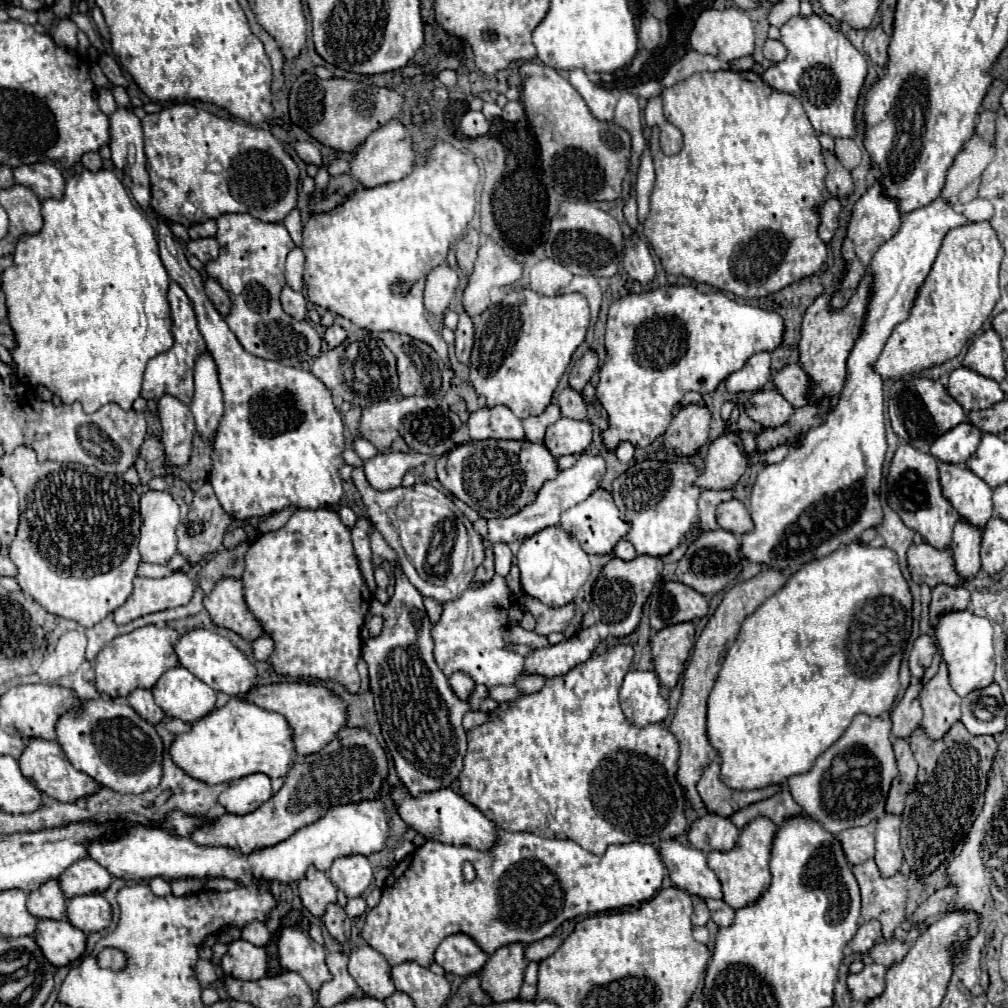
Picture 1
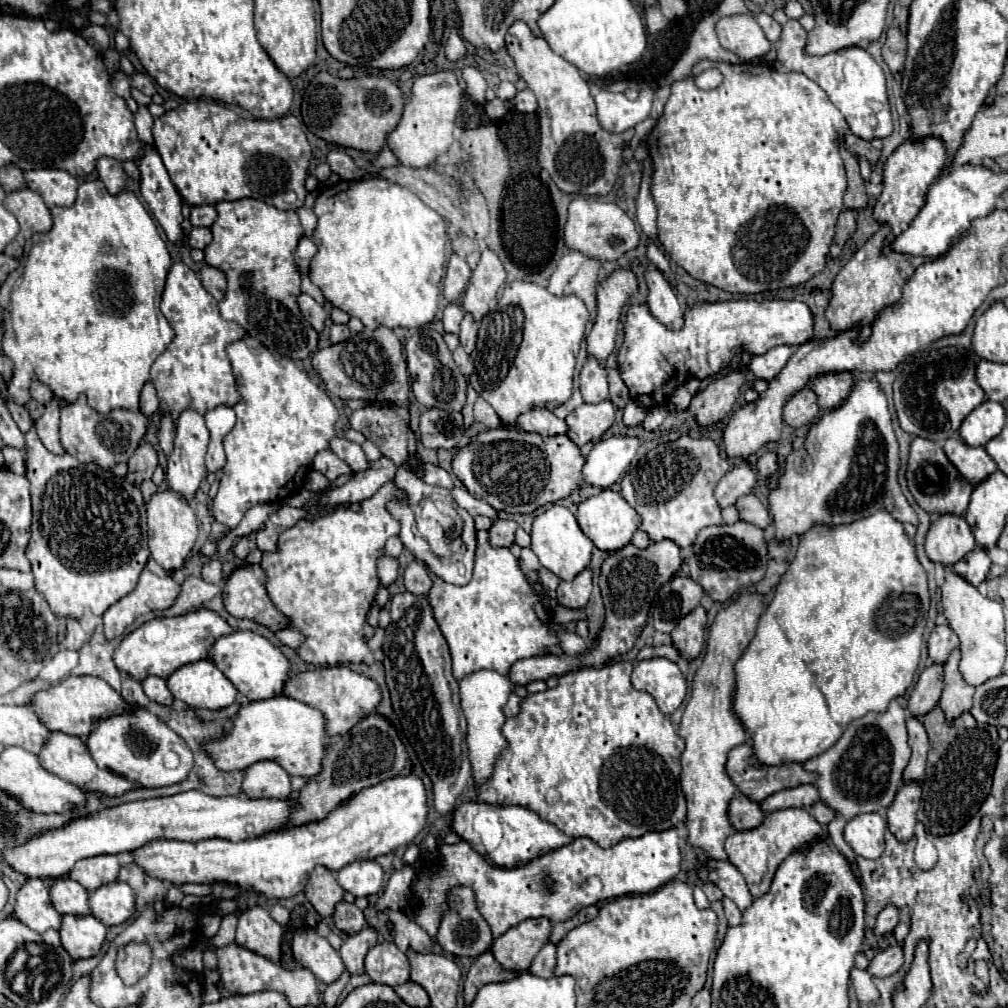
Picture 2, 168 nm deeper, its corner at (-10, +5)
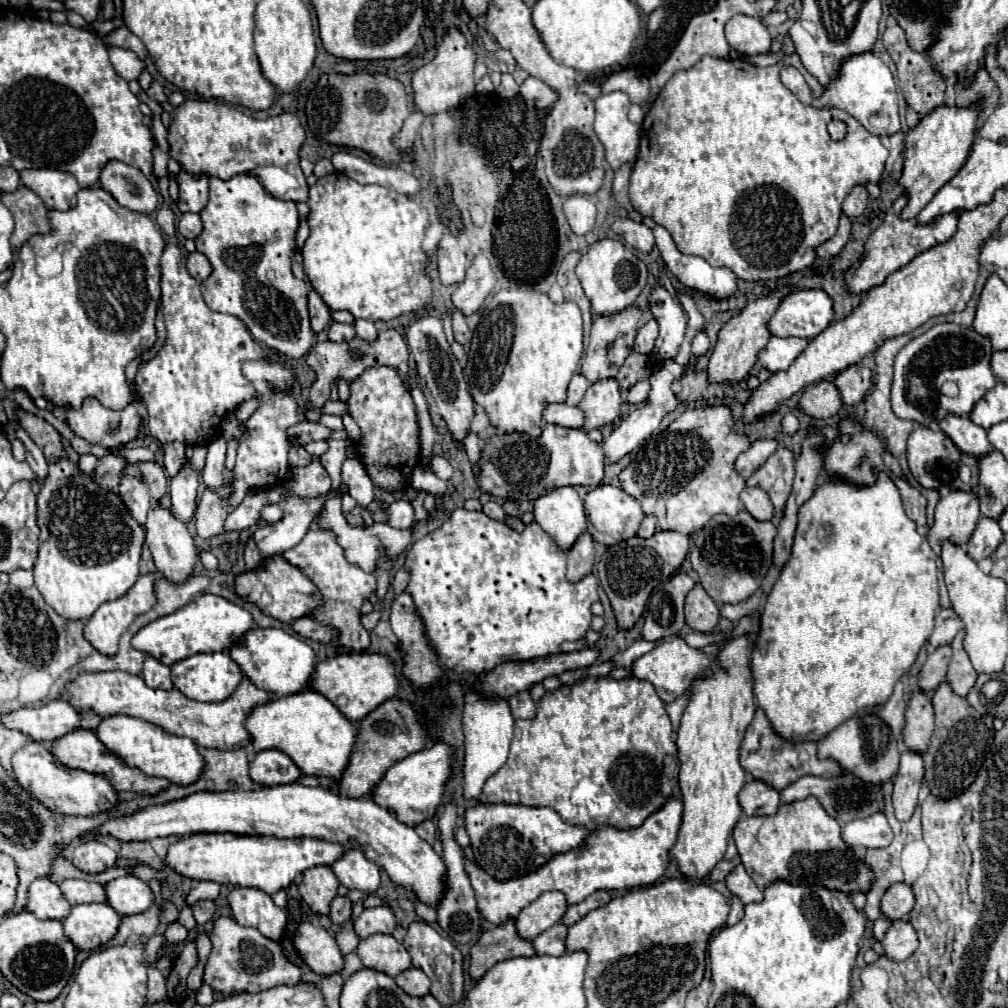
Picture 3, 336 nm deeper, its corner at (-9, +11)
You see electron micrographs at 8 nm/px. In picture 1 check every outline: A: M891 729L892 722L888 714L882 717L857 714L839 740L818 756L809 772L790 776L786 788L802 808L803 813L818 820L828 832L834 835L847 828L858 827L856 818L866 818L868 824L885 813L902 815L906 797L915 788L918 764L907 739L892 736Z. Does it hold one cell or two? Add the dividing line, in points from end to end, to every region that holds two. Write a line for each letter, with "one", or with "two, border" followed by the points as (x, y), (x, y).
A: two, border (892, 736), (890, 743), (896, 763), (896, 775), (887, 792), (885, 812)

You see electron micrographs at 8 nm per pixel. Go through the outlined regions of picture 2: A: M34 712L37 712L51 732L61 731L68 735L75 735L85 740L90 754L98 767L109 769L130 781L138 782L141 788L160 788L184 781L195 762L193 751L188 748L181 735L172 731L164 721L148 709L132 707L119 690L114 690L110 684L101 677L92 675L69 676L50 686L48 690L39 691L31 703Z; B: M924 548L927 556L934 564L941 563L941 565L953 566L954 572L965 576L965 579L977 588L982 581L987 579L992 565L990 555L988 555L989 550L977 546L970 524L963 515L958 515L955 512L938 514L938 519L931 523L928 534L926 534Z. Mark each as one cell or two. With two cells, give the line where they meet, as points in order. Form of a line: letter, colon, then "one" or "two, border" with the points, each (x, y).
A: two, border (132, 708), (114, 716), (101, 719), (84, 739)
B: two, border (977, 546), (963, 555), (953, 566)

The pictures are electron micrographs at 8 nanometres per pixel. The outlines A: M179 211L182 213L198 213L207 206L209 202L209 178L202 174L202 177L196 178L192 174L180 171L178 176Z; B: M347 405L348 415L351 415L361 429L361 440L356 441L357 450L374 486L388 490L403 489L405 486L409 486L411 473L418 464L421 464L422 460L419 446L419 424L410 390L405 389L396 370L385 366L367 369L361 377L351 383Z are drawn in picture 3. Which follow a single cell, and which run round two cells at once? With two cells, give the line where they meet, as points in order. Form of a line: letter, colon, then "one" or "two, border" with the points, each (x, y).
A: one
B: one

